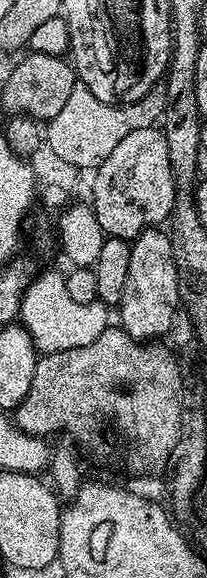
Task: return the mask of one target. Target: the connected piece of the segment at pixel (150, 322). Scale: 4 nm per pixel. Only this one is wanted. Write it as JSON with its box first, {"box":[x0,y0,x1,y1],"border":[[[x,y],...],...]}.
{"box":[117,227,179,341],"border":[[[159,227],[145,229],[130,240],[129,281],[117,308],[118,322],[124,331],[140,341],[155,341],[175,323],[175,310],[179,311],[177,268],[173,263],[173,250],[166,230]]]}

